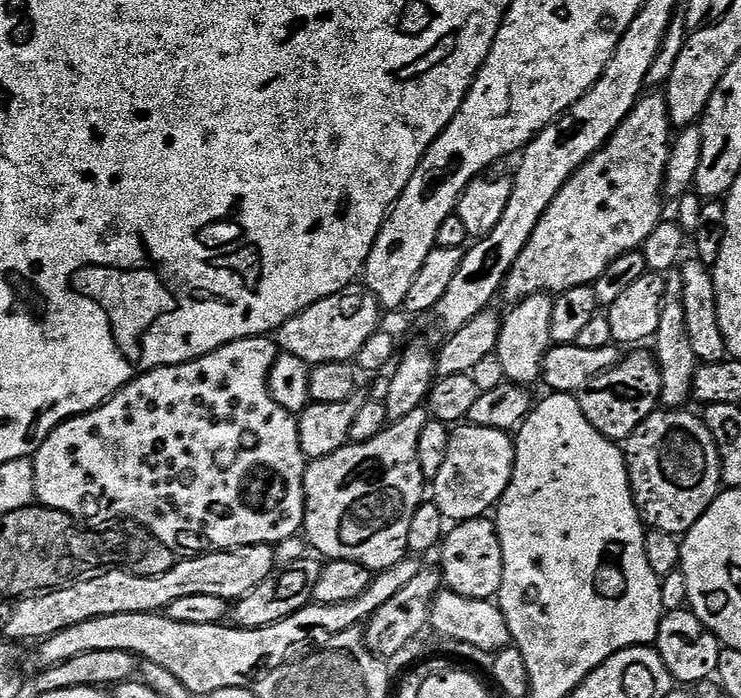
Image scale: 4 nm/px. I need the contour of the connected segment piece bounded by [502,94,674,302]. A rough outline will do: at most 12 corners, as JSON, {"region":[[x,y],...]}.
{"region":[[641,95],[558,190],[503,299],[587,288],[652,239],[674,125]]}

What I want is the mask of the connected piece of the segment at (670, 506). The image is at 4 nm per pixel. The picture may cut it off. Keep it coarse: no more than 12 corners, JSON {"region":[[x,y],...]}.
{"region":[[657,410],[622,451],[636,509],[677,538],[722,491],[714,434]]}

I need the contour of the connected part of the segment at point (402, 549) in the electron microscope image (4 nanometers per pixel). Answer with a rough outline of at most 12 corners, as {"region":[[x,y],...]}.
{"region":[[423,407],[304,469],[325,561],[405,559]]}

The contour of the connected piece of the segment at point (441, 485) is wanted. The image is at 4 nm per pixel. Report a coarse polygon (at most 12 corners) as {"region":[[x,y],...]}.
{"region":[[465,423],[430,484],[445,521],[481,519],[510,486],[509,433]]}

